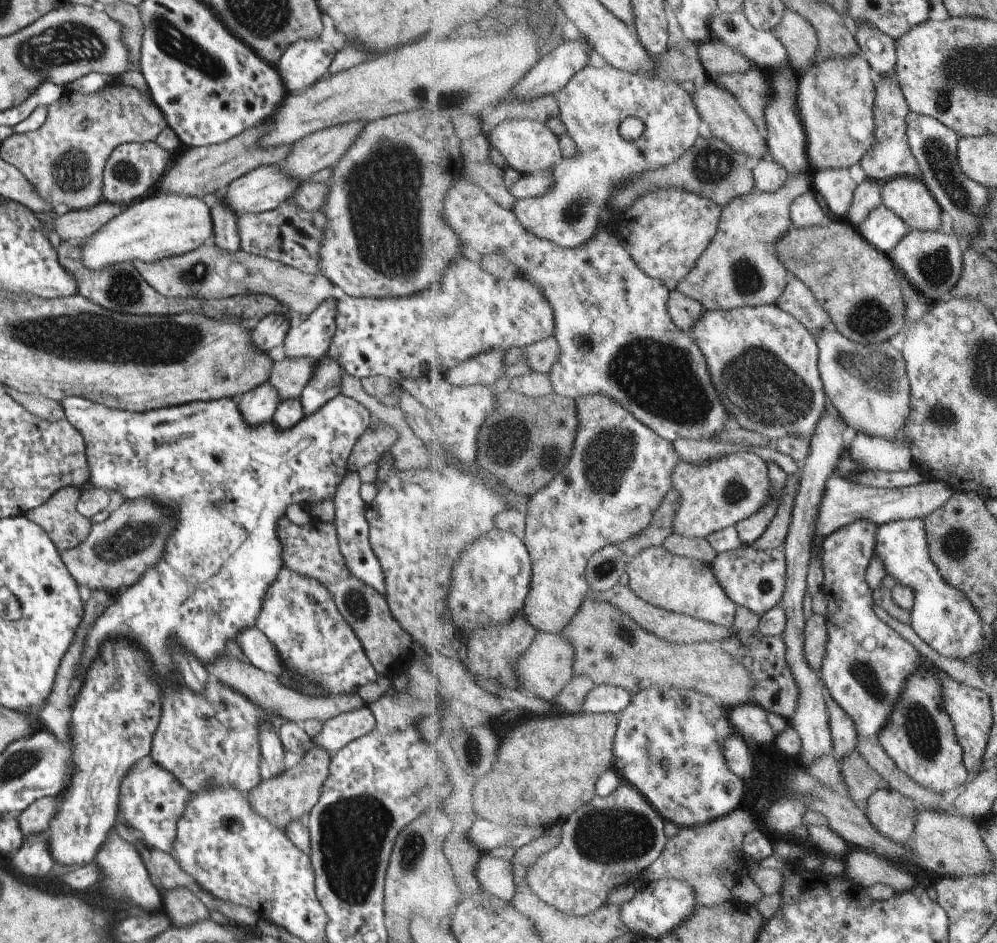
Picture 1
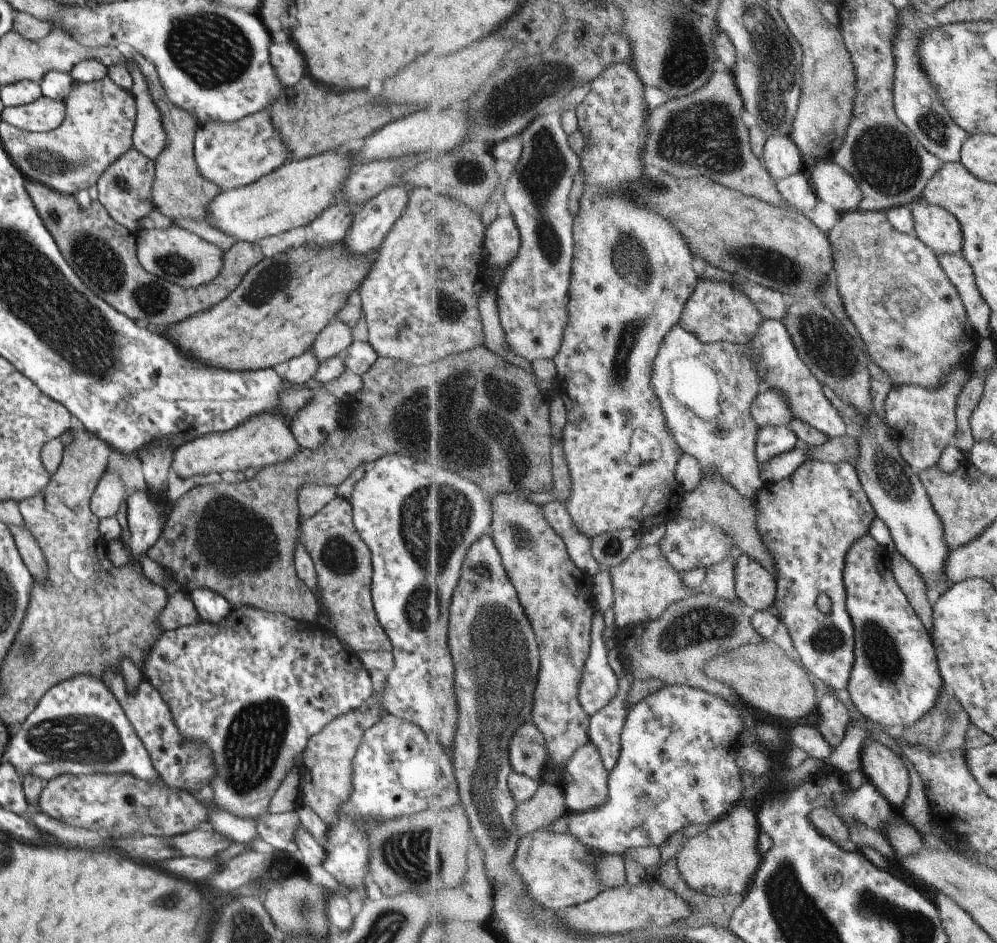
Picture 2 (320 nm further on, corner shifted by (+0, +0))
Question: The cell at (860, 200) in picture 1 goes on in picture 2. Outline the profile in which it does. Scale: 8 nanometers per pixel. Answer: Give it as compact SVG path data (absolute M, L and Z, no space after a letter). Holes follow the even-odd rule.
M858 209L841 214L829 237L835 248L835 274L847 315L867 344L867 352L887 372L894 386L921 384L925 388L939 390L945 384L947 374L963 362L975 359L981 337L971 325L960 291L944 273L936 252L915 233L895 230L889 222L887 210Z

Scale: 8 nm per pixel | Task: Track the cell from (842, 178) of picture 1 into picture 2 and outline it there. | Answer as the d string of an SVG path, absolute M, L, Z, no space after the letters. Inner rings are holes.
M833 159L819 161L810 171L820 201L831 204L841 214L860 209L863 192L859 184Z

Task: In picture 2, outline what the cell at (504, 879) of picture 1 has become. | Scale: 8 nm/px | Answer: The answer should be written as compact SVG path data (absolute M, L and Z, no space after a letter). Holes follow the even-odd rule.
M545 827L521 838L513 858L513 866L521 874L529 898L546 910L557 911L593 900L603 891L601 880L595 872L595 866L602 854L603 852L587 848L581 840L577 840L566 830L559 834Z

